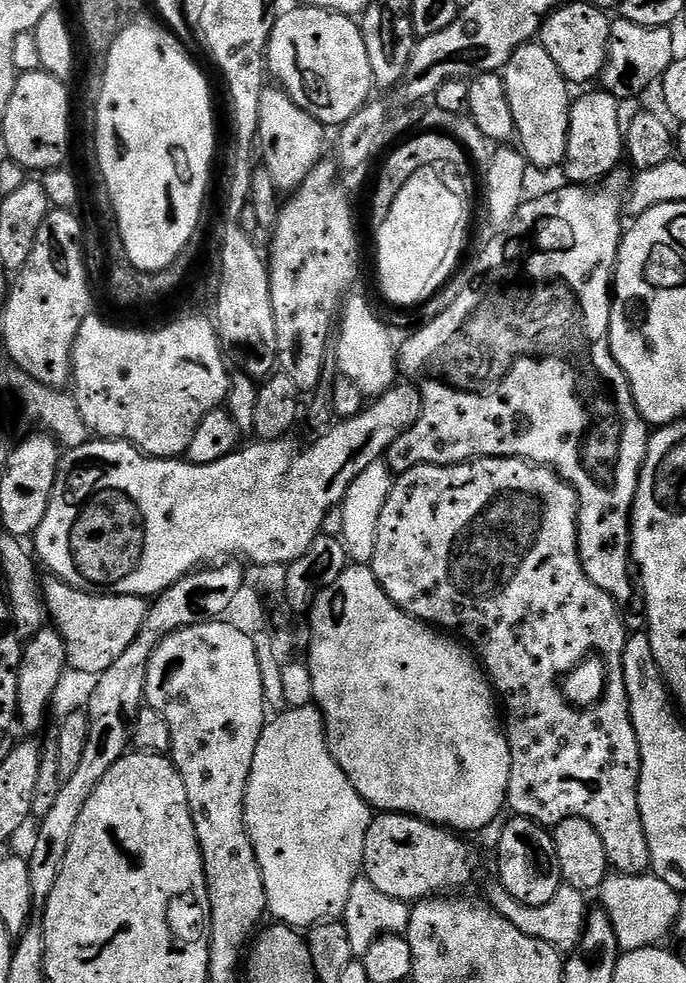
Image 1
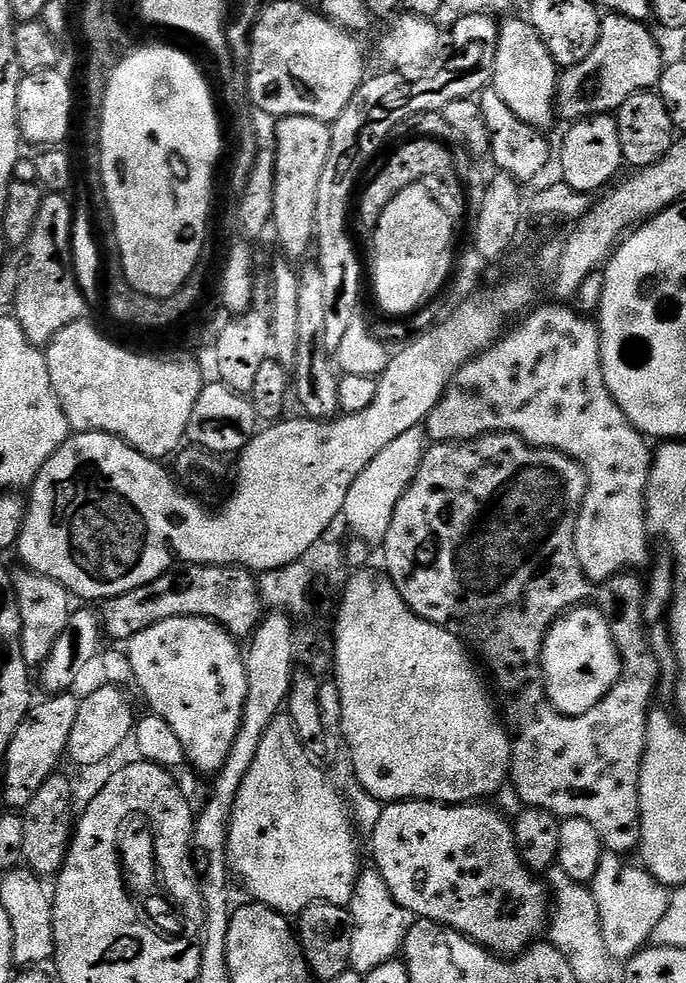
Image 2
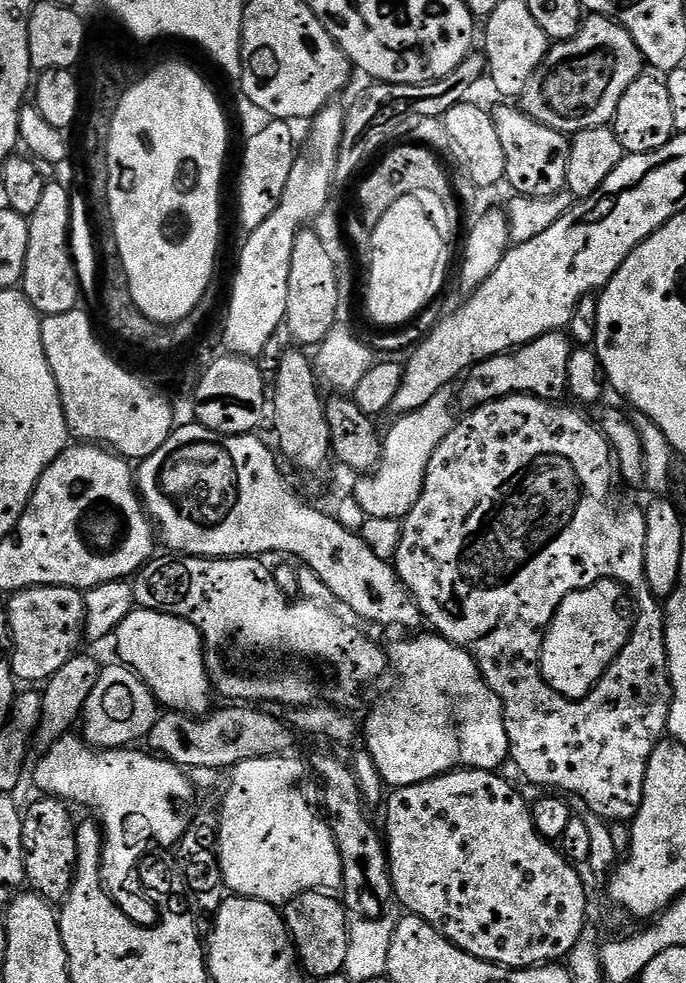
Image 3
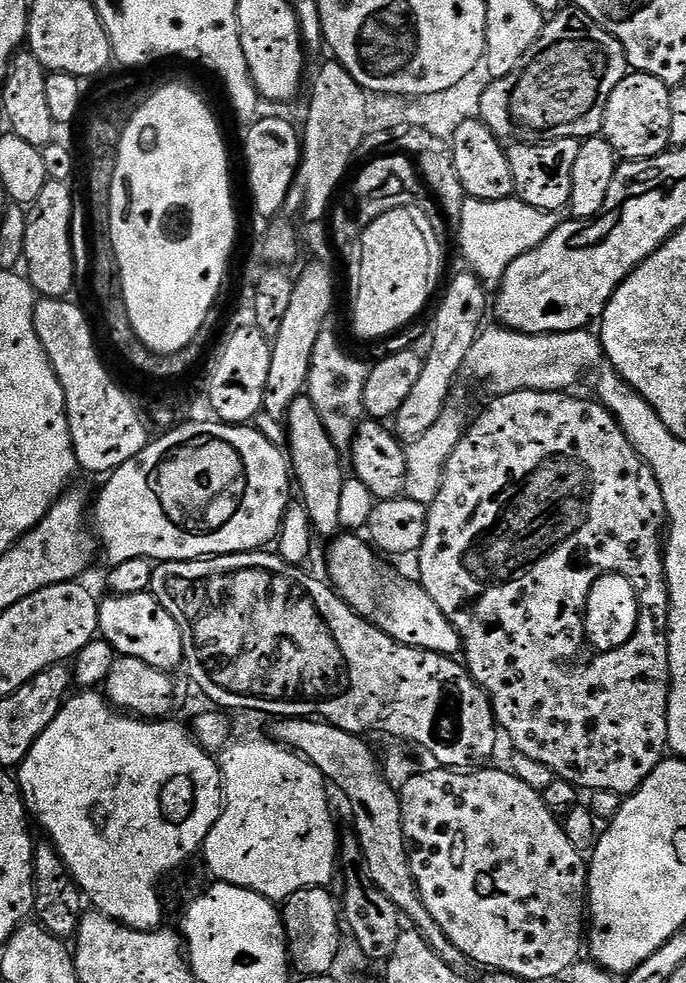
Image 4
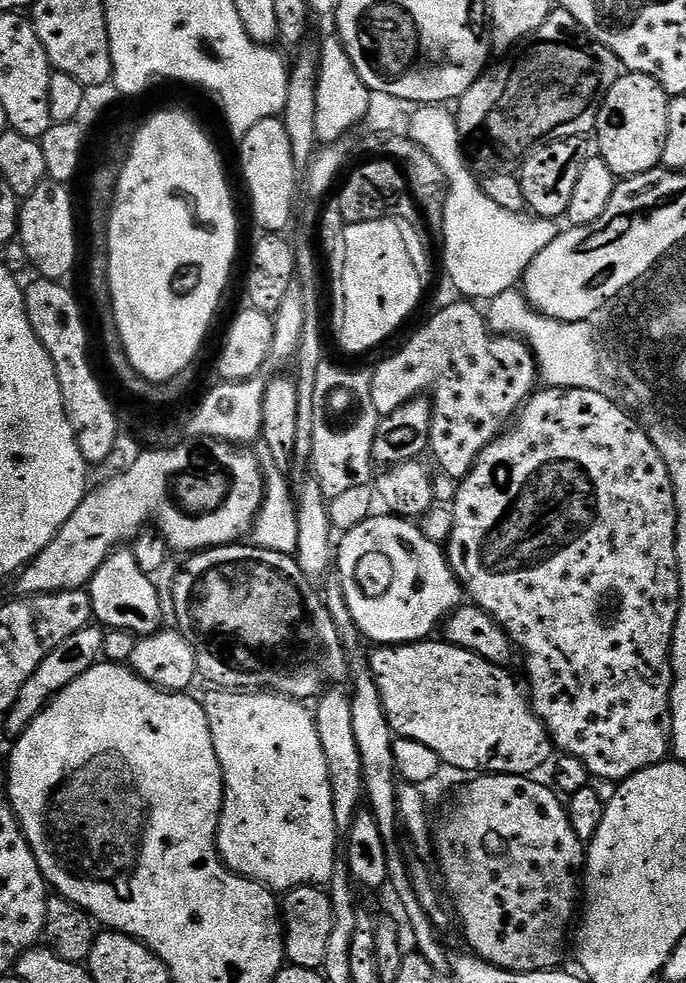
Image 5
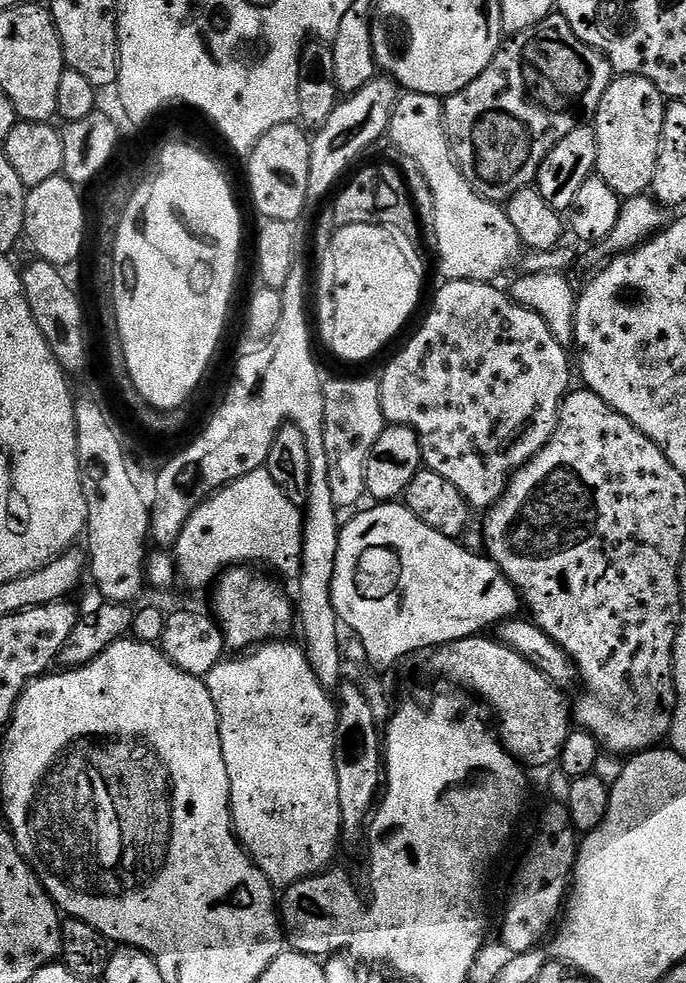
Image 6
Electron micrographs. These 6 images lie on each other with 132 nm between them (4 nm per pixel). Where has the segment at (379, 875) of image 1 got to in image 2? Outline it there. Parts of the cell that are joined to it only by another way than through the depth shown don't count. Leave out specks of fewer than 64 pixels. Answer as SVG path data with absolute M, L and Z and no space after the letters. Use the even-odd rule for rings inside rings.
M398 800L381 807L378 812L376 825L372 828L372 856L376 859L375 871L386 878L386 886L390 886L390 894L406 910L410 910L413 917L422 920L433 920L435 924L442 924L445 928L452 928L456 932L467 936L469 940L487 948L493 954L503 954L512 958L524 951L525 948L532 947L541 939L546 925L550 919L550 892L539 875L533 874L525 866L524 860L520 857L520 851L516 845L516 829L513 821L508 820L496 808L491 808L488 802L473 802L471 804L439 804L433 800Z

